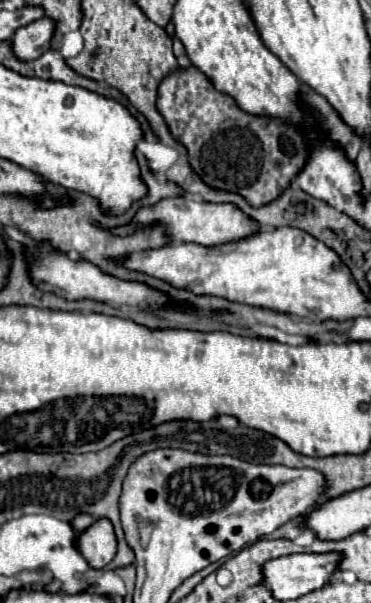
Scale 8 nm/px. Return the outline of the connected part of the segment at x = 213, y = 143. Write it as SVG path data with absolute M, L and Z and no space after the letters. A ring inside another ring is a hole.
M194 65L174 69L162 79L162 83L158 85L156 109L164 117L172 137L186 147L188 163L192 171L208 187L220 189L220 191L234 191L242 195L252 207L264 207L266 203L272 203L274 199L278 199L278 195L286 191L286 187L290 187L290 183L302 173L302 167L306 167L310 159L310 141L302 125L288 123L282 117L250 115L242 111L230 95L220 93L214 87L214 83ZM270 123L274 123L276 131L268 129Z

